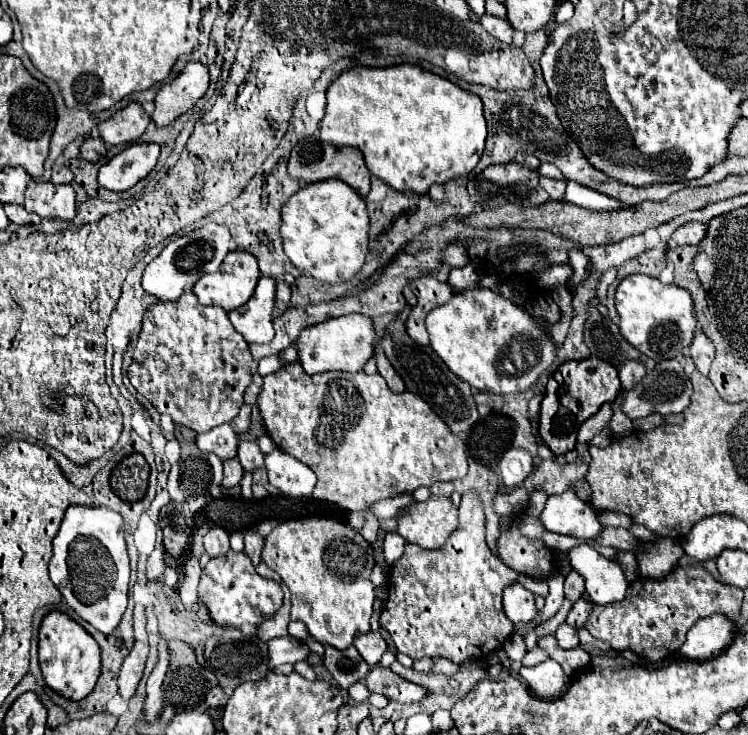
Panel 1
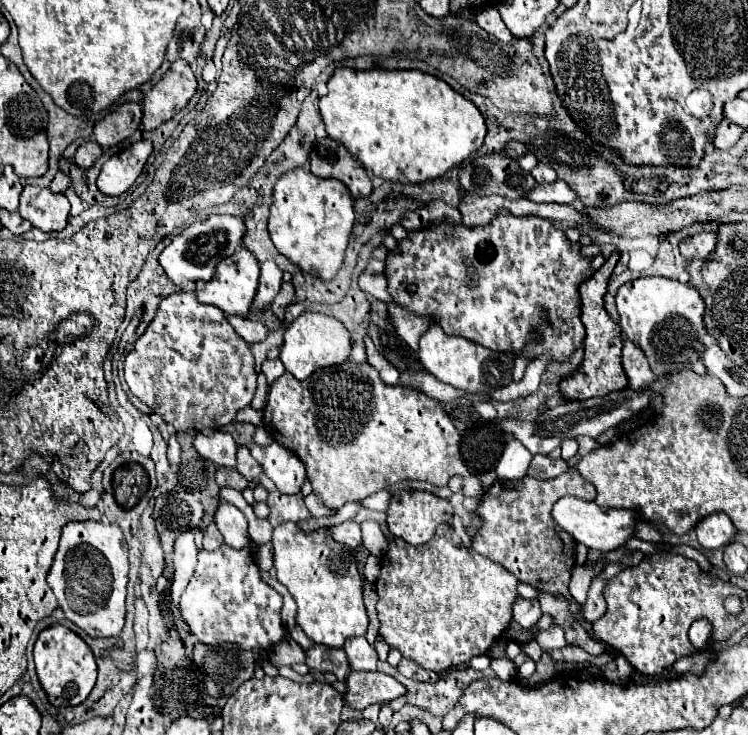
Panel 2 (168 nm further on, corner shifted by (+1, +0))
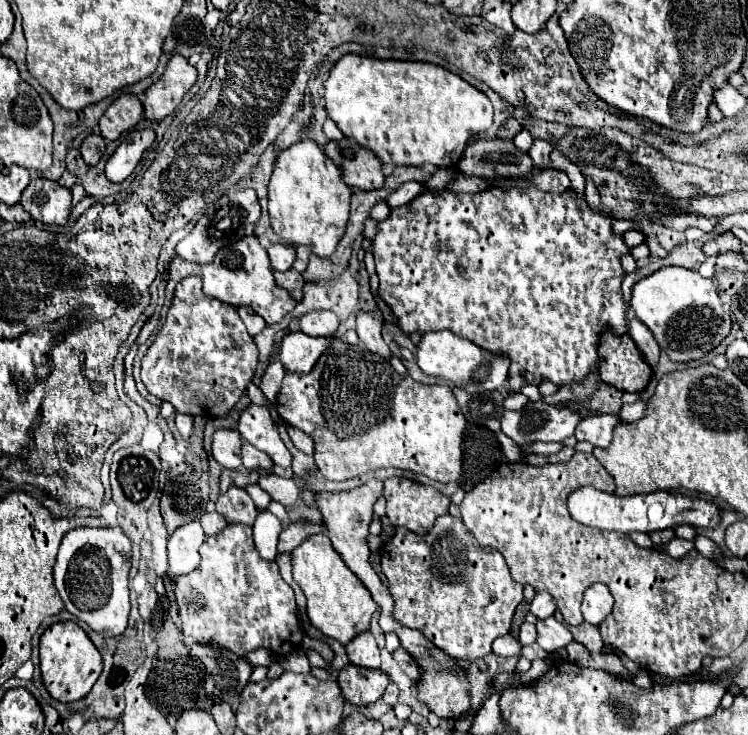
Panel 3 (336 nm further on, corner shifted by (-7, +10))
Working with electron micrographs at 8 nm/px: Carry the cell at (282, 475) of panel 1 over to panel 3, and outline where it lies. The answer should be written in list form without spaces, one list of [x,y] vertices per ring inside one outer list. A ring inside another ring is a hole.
[[[250,404],[238,420],[238,432],[240,436],[256,446],[258,450],[266,452],[276,466],[288,468],[292,462],[292,456],[284,442],[280,440],[280,434],[276,430],[276,424],[270,418],[270,412],[266,406]]]

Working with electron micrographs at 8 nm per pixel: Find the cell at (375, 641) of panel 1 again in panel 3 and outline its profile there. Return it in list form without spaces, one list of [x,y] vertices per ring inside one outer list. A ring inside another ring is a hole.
[[[362,632],[358,634],[348,646],[346,646],[346,654],[350,664],[360,666],[360,668],[380,668],[380,650],[376,646],[376,640],[370,632]]]

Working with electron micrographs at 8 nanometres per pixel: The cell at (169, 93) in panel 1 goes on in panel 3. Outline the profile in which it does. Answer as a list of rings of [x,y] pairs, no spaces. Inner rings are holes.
[[[174,54],[160,80],[146,90],[144,116],[152,122],[170,116],[182,102],[184,94],[194,86],[196,76],[196,68],[190,66],[184,56]]]

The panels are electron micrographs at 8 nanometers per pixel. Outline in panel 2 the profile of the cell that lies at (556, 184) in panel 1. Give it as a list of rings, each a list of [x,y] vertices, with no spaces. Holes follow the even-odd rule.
[[[542,162],[532,170],[532,176],[536,178],[538,184],[554,184],[558,180],[556,172],[548,164],[542,164]]]

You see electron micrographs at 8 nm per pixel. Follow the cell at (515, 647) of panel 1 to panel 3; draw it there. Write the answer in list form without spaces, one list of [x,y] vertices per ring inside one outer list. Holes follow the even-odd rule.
[[[510,634],[494,640],[494,644],[492,644],[492,652],[498,656],[512,656],[512,654],[520,652],[520,648],[522,648],[520,642],[516,638],[512,638]]]

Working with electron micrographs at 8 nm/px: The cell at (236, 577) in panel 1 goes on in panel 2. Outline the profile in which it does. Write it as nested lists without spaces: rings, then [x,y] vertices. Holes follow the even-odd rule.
[[[222,544],[218,550],[202,550],[198,554],[196,574],[180,598],[182,618],[188,622],[192,634],[204,644],[234,642],[246,650],[266,648],[286,636],[280,620],[282,596],[262,580],[250,548],[234,550]]]

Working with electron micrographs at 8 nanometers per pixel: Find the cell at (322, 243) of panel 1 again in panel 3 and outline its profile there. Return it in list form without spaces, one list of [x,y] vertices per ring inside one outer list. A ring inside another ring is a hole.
[[[314,140],[288,146],[280,156],[268,182],[270,224],[284,242],[308,246],[320,258],[328,258],[344,236],[350,212],[350,188],[342,180],[340,168],[320,150]]]

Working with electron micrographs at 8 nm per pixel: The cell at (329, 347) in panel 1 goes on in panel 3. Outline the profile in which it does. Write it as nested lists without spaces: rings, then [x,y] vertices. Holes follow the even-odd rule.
[[[290,332],[282,338],[278,358],[286,372],[310,372],[320,358],[320,354],[328,348],[326,338],[312,338],[302,332]]]

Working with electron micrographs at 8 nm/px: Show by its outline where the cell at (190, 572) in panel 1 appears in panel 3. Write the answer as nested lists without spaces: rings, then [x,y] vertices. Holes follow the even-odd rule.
[[[188,522],[180,526],[170,538],[168,538],[168,560],[170,560],[170,572],[174,576],[188,574],[198,566],[198,548],[204,542],[206,534],[198,522]]]

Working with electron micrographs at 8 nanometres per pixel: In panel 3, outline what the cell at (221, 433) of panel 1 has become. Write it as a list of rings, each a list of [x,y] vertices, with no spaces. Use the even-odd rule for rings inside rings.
[[[236,428],[232,430],[216,430],[212,436],[212,454],[222,468],[240,470],[242,437]]]

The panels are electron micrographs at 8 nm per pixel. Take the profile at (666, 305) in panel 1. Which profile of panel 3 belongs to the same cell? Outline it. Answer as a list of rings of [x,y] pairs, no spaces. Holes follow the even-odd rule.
[[[670,266],[642,278],[634,286],[630,308],[634,310],[636,318],[652,330],[660,348],[674,362],[702,358],[714,350],[732,328],[730,312],[724,308],[714,280],[702,278],[698,272],[686,268]]]

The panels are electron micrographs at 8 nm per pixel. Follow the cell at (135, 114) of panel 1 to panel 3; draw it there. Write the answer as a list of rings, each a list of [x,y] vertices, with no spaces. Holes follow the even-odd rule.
[[[122,94],[116,98],[104,116],[100,118],[100,136],[104,140],[118,140],[126,130],[138,124],[142,118],[142,102],[134,94]]]

